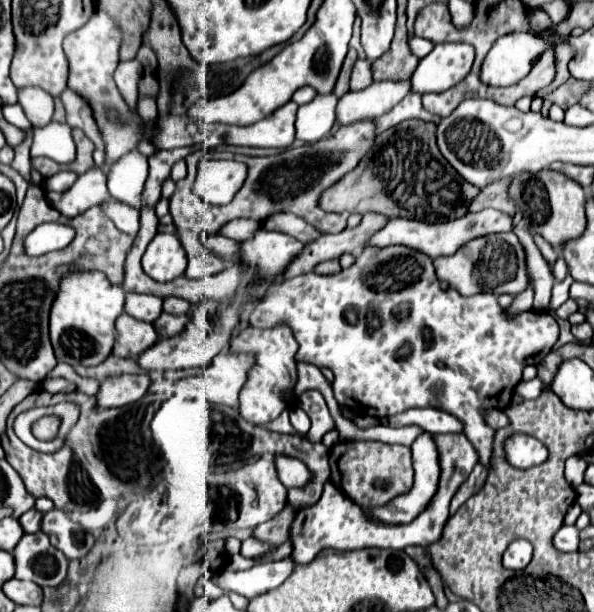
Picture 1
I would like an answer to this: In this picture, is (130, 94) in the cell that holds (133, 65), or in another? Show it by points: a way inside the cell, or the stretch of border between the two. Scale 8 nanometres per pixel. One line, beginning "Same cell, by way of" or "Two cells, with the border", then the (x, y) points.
Same cell, by way of (133, 80)

